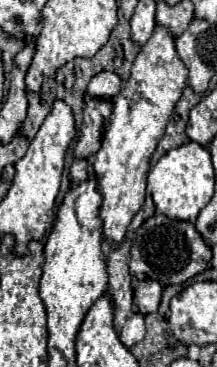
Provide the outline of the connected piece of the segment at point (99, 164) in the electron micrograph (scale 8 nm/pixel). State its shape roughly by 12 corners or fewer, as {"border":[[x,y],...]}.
{"border":[[156,27],[92,163],[118,247],[188,69]]}

